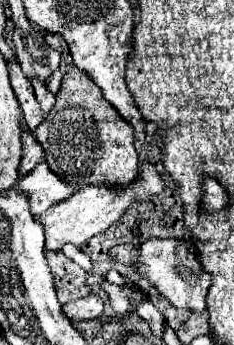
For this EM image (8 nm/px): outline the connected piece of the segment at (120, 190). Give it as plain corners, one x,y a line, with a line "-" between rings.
149,160
141,162
139,176
125,186
105,184
105,186
83,186
83,188
79,188
65,202
51,206
41,216
35,216
37,222
45,228
45,248
47,250
61,250
63,244
67,244
67,242
81,248
91,236
105,232
111,224
121,220
133,202
141,202
141,200
147,200
151,196
157,196
159,192
163,192
163,188
165,188
165,182
163,182
161,174
155,172
155,166

